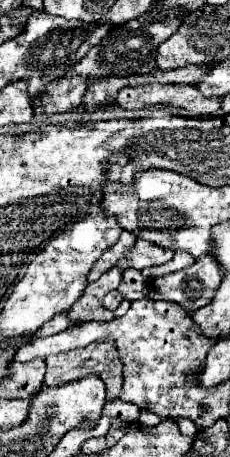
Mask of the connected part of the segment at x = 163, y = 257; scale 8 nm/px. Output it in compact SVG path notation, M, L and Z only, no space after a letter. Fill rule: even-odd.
M138 239L136 245L130 249L128 255L124 255L118 261L118 267L122 269L146 269L146 267L154 267L154 265L162 265L168 263L174 257L174 253L170 253L168 249L160 249L158 245Z

